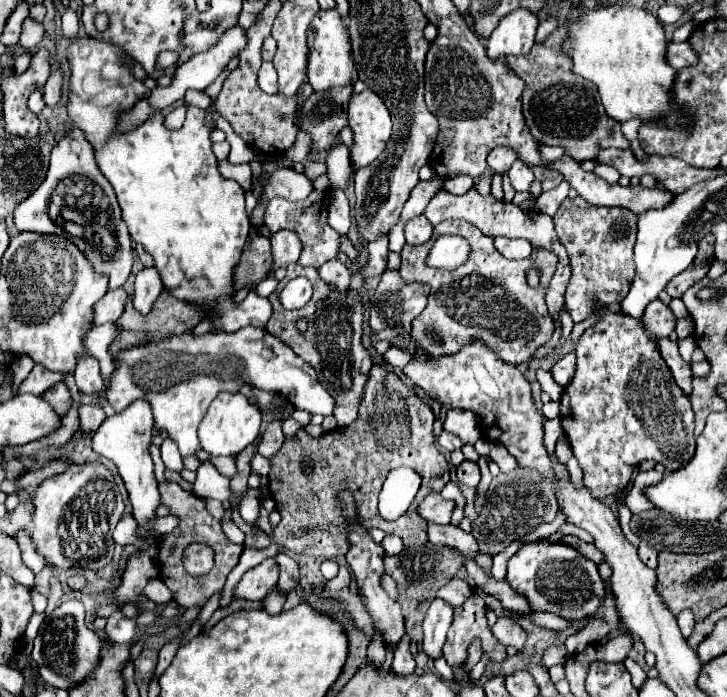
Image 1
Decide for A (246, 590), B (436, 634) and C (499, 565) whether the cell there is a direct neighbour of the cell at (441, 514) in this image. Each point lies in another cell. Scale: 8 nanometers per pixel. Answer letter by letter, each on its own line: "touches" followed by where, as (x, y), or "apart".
A: apart
B: apart
C: apart

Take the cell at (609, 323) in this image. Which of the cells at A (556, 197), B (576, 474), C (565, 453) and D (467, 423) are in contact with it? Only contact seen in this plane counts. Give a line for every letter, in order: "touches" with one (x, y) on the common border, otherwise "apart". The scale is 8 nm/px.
A: apart
B: touches (580, 468)
C: touches (569, 443)
D: apart

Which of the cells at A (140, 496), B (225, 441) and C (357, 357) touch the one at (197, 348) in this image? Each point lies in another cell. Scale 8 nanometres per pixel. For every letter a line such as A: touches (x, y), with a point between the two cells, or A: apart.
A: touches (149, 406)
B: touches (206, 412)
C: touches (316, 375)

